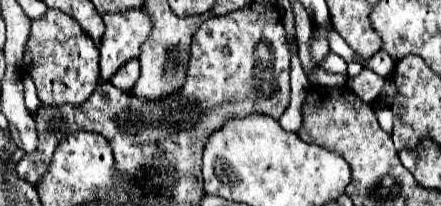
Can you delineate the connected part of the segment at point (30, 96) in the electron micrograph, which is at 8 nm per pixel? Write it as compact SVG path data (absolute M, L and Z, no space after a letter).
M29 74L23 78L23 86L25 86L25 104L27 104L29 112L35 114L37 108L41 106L41 100L37 98L37 88L35 88L35 82L33 82L33 78Z

